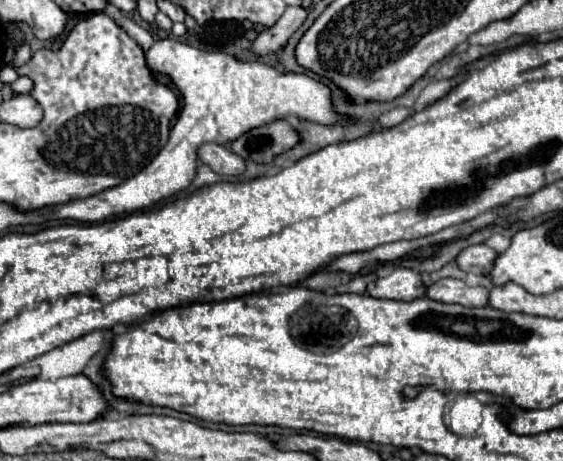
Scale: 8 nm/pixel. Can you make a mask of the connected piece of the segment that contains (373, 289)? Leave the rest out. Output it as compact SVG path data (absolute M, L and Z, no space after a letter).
M395 267L387 277L379 277L377 281L367 285L367 295L375 299L397 299L411 301L427 295L427 287L421 275L409 267Z

